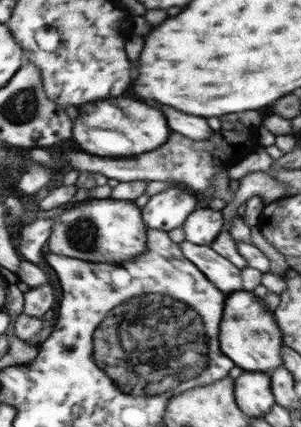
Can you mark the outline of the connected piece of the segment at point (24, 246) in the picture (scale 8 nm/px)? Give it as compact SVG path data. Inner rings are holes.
M51 218L35 219L25 223L19 238L19 252L24 259L37 263L37 265L45 265L43 267L45 271L52 268L51 264L47 262L47 254L49 252L49 237L53 233L53 227L55 227L55 222Z

